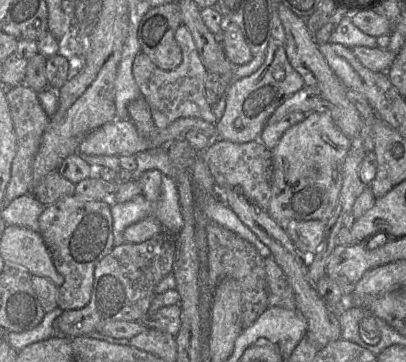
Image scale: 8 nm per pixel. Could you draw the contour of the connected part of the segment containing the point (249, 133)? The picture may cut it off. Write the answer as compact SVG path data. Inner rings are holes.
M269 42L265 59L259 69L248 77L231 83L224 98L226 107L222 117L216 122L220 140L246 143L259 139L267 119L289 97L304 87L302 76L288 61L283 45Z

